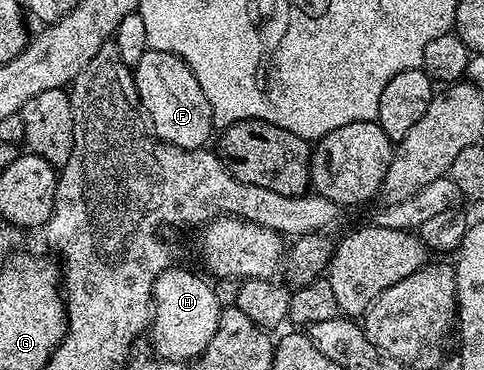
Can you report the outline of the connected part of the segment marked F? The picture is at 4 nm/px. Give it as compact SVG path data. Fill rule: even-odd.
M148 50L133 69L135 88L139 94L139 106L151 118L150 130L160 143L168 143L183 151L197 151L208 146L211 131L216 130L213 109L205 89L197 85L197 77L185 65L185 61L173 53Z

